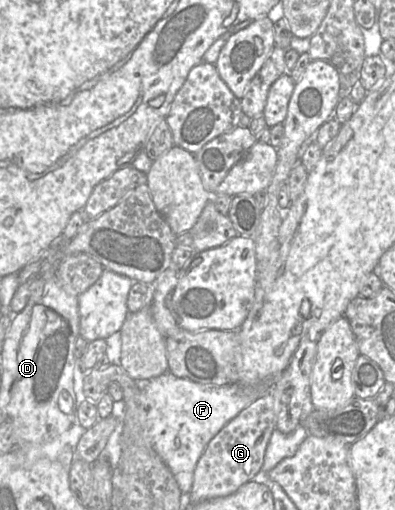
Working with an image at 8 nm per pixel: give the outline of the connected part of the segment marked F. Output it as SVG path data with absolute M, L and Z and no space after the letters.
M170 371L140 383L139 419L150 432L153 448L172 472L180 491L190 493L198 460L208 443L244 408L269 393L272 385L233 383L226 385L203 384L189 378L180 378Z

